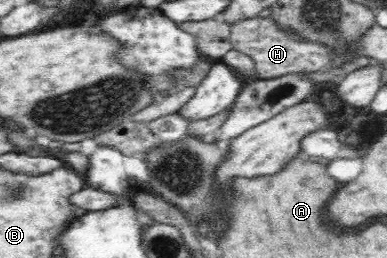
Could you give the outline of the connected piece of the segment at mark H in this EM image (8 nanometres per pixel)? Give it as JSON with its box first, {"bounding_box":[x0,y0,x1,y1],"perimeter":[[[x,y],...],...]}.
{"bounding_box":[230,16,334,79],"perimeter":[[[270,16],[267,18],[252,17],[248,20],[238,21],[230,29],[231,46],[247,54],[254,60],[258,69],[258,78],[271,79],[290,74],[308,74],[327,70],[334,60],[328,47],[314,42],[298,41],[296,35],[284,33]]]}

